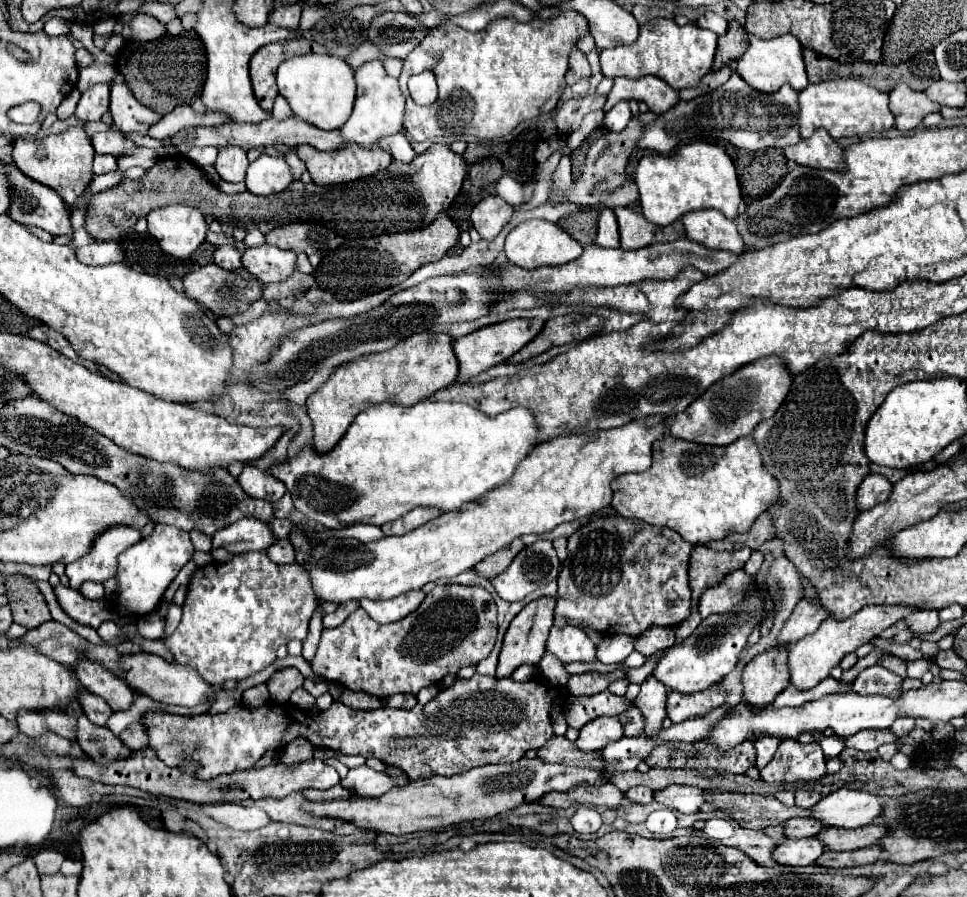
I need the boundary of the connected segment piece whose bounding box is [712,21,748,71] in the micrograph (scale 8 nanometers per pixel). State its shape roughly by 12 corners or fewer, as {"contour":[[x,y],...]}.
{"contour":[[730,21],[718,37],[716,71],[726,61],[740,59],[748,47],[746,29]]}

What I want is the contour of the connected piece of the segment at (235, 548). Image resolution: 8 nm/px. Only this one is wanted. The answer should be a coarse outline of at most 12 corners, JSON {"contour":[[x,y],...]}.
{"contour":[[242,519],[218,531],[212,547],[262,551],[276,543],[268,521]]}

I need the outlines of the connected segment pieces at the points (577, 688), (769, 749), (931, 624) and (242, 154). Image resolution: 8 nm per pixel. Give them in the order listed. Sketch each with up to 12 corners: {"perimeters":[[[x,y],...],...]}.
{"perimeters":[[[622,669],[614,673],[570,675],[572,695],[594,695],[610,681],[626,677]],[[762,737],[754,741],[756,769],[772,761],[780,739]],[[914,611],[910,629],[932,633],[940,625],[938,611]],[[226,145],[214,167],[224,181],[244,181],[242,147]]]}

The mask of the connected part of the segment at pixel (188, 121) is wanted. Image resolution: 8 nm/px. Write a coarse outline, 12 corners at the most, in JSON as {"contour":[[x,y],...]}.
{"contour":[[178,105],[148,129],[148,137],[166,139],[194,125],[218,125],[226,115],[194,113]]}

